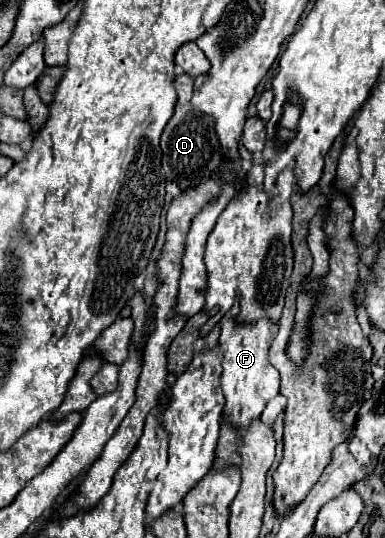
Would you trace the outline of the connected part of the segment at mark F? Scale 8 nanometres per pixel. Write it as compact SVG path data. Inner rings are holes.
M235 301L233 309L223 315L219 321L221 335L219 335L219 347L223 351L223 373L221 373L221 387L223 395L227 399L223 409L223 419L231 423L235 429L249 427L251 421L259 419L265 403L279 393L279 371L269 361L269 347L271 339L277 335L277 323L271 321L257 321L255 325L239 325L235 321L235 315L239 311L239 303Z

